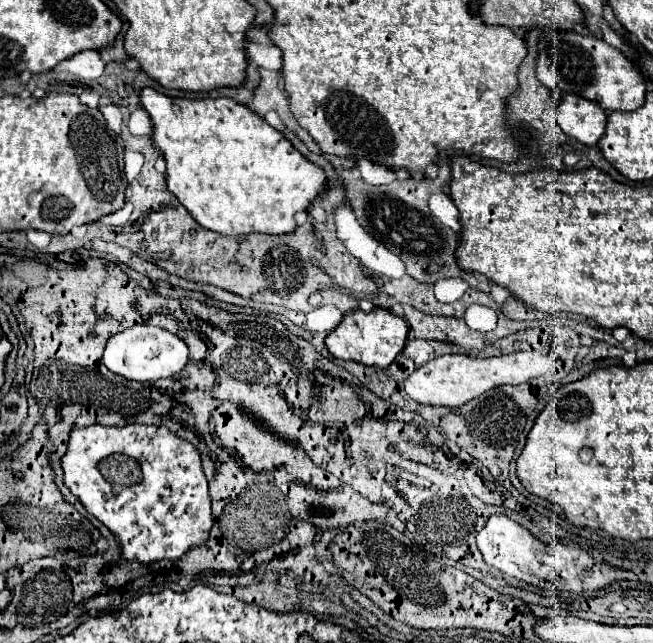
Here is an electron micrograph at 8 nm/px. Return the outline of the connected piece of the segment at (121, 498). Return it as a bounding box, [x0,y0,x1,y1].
[61,426,213,566]

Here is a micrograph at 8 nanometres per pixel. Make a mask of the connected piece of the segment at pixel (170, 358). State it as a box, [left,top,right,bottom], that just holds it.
[103,324,189,382]

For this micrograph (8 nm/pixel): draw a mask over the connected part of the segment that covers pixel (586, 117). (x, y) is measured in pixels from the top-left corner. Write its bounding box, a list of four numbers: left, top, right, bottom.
[557,94,607,146]

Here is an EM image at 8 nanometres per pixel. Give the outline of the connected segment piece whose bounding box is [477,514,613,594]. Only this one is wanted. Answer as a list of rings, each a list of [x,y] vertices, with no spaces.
[[[501,514],[487,520],[485,528],[477,534],[477,546],[487,564],[505,572],[507,576],[513,576],[525,584],[535,584],[543,590],[567,590],[581,594],[603,590],[613,582],[607,568],[601,568],[601,564],[577,544],[545,544],[531,536],[523,526]]]

